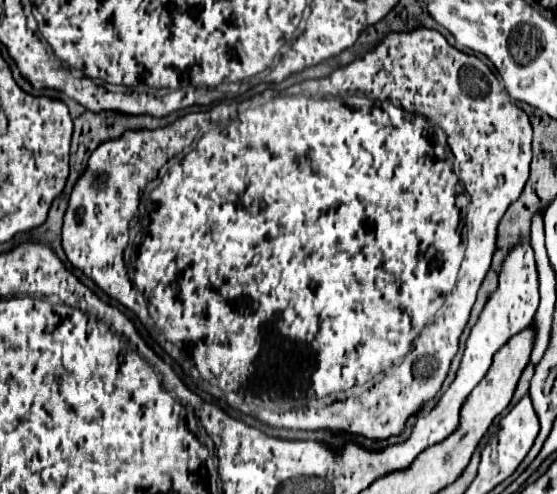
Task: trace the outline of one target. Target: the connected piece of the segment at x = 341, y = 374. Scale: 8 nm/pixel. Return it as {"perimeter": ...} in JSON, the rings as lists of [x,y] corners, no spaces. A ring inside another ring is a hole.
{"perimeter":[[[418,26],[412,32],[388,32],[376,48],[364,54],[364,58],[356,58],[348,66],[334,70],[325,78],[305,80],[300,86],[306,96],[276,96],[268,102],[265,100],[262,106],[238,110],[236,116],[226,122],[222,120],[226,118],[228,110],[216,116],[204,116],[204,112],[190,112],[176,122],[158,128],[158,136],[156,130],[128,130],[124,136],[120,136],[120,140],[106,140],[104,144],[100,144],[100,148],[96,148],[96,152],[92,152],[92,156],[88,158],[88,166],[78,176],[68,198],[68,210],[64,214],[62,226],[62,248],[74,268],[82,270],[110,298],[130,308],[142,320],[142,324],[146,324],[148,332],[156,334],[156,324],[156,328],[160,330],[160,334],[166,336],[166,340],[190,346],[194,366],[200,372],[202,380],[218,386],[224,394],[234,394],[234,408],[242,414],[250,414],[274,428],[308,432],[330,430],[348,432],[370,440],[388,440],[390,436],[400,436],[404,432],[408,418],[418,414],[422,406],[438,394],[442,382],[448,376],[450,362],[458,352],[460,336],[468,324],[476,292],[490,268],[496,250],[499,222],[506,214],[508,206],[518,200],[529,178],[532,126],[528,114],[504,96],[504,90],[498,80],[494,88],[494,74],[480,58],[456,50],[446,42],[440,32],[424,26]],[[434,126],[440,126],[446,132],[448,148],[438,142]],[[200,136],[202,140],[198,140],[196,146],[182,160],[174,162],[164,172],[160,184],[146,198],[154,204],[154,208],[148,216],[148,224],[138,230],[132,242],[132,282],[122,260],[122,252],[128,246],[128,232],[138,212],[140,190],[146,186],[148,180],[158,174],[158,170],[172,156],[176,156],[182,148],[186,148],[186,144],[190,146],[194,138]]]}

